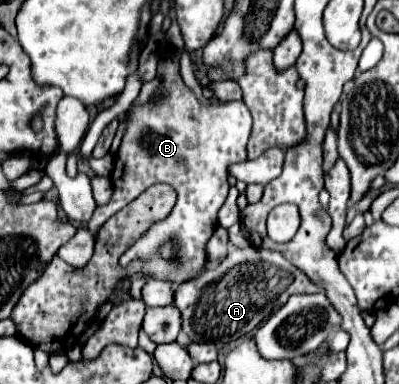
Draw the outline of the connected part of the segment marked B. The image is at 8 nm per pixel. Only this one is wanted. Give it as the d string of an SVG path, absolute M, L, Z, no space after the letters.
M171 51L161 59L159 63L159 75L163 79L161 87L157 93L167 93L167 97L159 105L147 103L145 107L137 107L131 111L131 121L127 127L127 133L123 137L123 143L115 155L115 169L111 175L113 181L113 199L105 207L97 207L91 221L87 223L91 233L97 233L99 227L119 211L119 207L129 205L133 199L137 199L147 187L155 183L169 183L177 191L177 203L171 211L171 215L155 227L151 227L131 249L121 255L119 263L127 265L133 259L141 257L145 259L145 267L141 275L151 275L153 279L165 279L171 281L173 285L179 285L191 277L197 275L197 271L203 269L205 265L205 243L215 231L217 225L217 211L227 199L227 165L235 161L247 161L247 139L251 131L251 113L247 111L243 101L231 101L225 105L203 105L197 101L193 91L183 83L179 75L179 63L177 63L177 53Z

